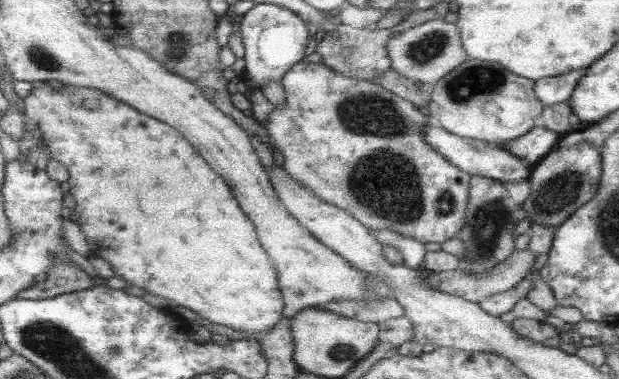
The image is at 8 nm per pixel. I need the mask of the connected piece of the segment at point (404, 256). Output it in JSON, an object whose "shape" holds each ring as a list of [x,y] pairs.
{"shape":[[[372,230],[371,233],[380,244],[391,246],[400,252],[403,266],[410,270],[420,267],[424,255],[421,242],[400,236],[391,230]]]}

